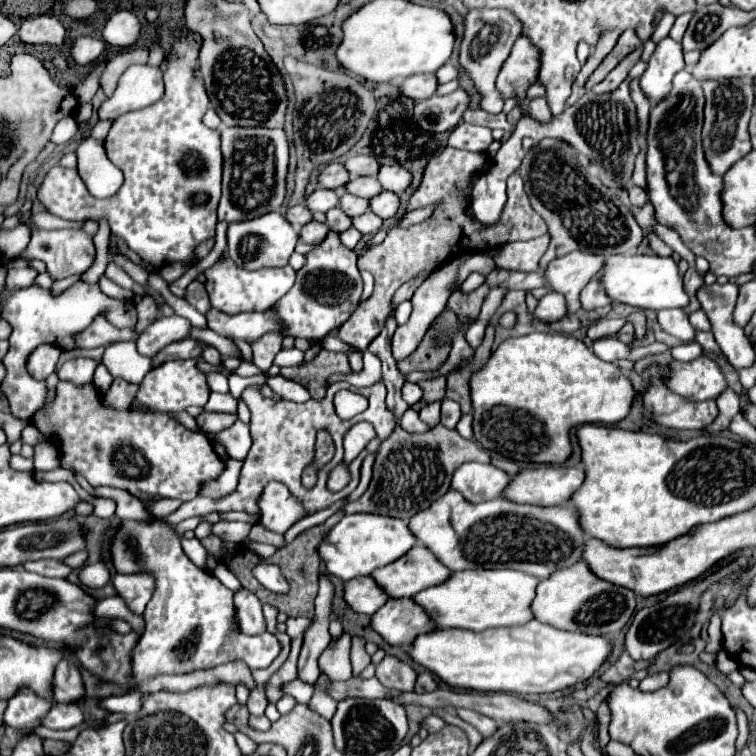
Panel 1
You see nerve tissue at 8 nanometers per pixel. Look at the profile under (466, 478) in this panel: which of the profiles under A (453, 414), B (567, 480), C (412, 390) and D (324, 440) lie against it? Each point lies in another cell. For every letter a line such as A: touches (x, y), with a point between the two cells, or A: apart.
A: apart
B: touches (505, 485)
C: apart
D: apart

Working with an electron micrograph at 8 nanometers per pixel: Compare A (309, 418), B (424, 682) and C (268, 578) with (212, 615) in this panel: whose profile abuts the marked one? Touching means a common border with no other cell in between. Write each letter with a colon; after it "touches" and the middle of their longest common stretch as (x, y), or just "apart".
A: touches (162, 522)
B: apart
C: apart

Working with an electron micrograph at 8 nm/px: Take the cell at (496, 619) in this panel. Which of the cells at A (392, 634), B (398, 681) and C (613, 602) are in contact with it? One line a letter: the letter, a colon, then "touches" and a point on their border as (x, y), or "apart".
A: touches (424, 610)
B: apart
C: touches (532, 600)

